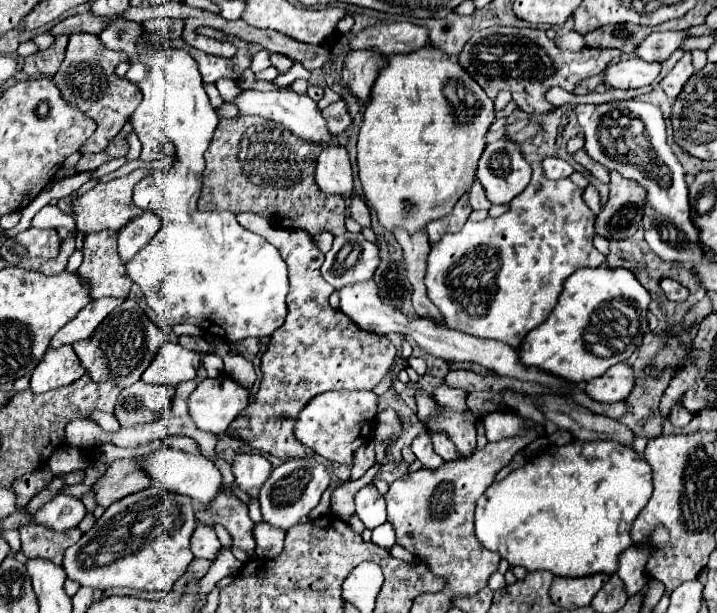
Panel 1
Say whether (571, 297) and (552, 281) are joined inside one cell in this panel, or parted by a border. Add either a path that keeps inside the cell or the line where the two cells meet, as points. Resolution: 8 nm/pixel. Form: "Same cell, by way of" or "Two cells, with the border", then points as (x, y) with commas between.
Two cells, with the border (529, 333), (530, 330), (536, 329), (549, 318), (551, 311), (557, 305), (557, 301), (563, 292), (564, 282), (577, 269), (601, 266)

